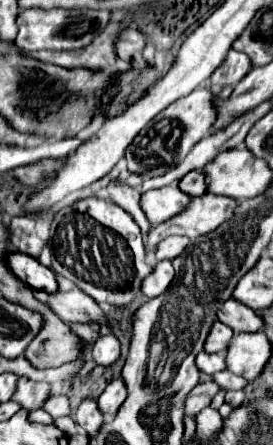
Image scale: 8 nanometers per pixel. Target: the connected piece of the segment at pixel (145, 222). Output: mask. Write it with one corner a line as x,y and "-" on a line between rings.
111,181
111,183
109,183
109,193
111,193
113,203
117,203
117,205
123,207
129,215
133,215
135,223
141,227
141,233
143,233
143,237
145,237
145,233
149,233
149,229
151,229
151,223
149,223
149,219
145,217
141,205
139,205
139,199
141,199
139,189
133,189
133,187
127,187
127,185
121,185
121,183

